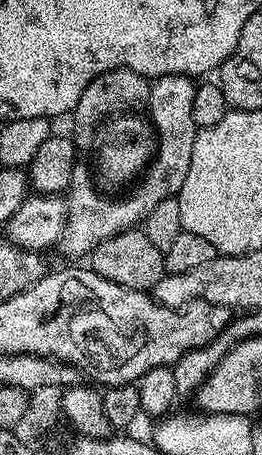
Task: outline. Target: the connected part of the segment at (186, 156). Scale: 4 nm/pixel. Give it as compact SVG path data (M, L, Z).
M181 74L163 76L152 83L151 94L156 99L151 106L151 125L156 131L156 153L147 169L140 175L139 181L133 186L138 185L134 190L126 189L114 202L105 202L105 198L97 198L97 189L89 186L89 179L92 178L89 162L78 161L77 167L73 170L67 191L69 215L59 243L59 250L67 257L73 258L69 260L84 259L96 246L103 244L103 240L124 230L134 229L136 224L144 223L151 208L155 208L155 204L160 204L163 200L174 197L183 188L183 180L187 180L187 168L191 168L193 137L197 131L191 120L191 100L195 96L194 79L184 78Z

